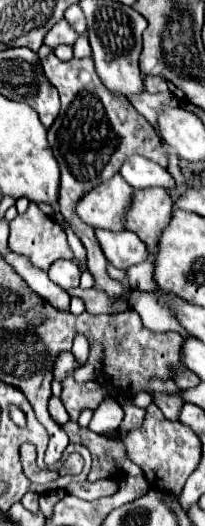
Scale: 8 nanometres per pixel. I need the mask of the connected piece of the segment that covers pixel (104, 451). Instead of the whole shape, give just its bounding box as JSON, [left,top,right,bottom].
[61,421,125,481]

